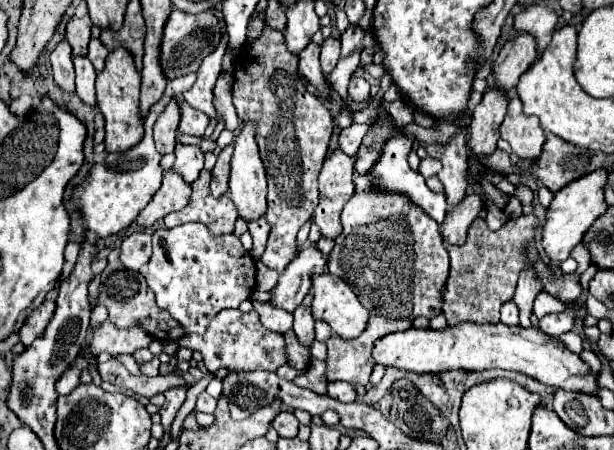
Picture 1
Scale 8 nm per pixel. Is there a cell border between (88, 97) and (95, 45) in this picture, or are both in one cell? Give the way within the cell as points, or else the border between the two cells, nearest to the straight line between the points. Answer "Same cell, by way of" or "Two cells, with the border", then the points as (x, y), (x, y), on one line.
Two cells, with the border (87, 56), (88, 60), (90, 60), (92, 66), (96, 69), (97, 73)

